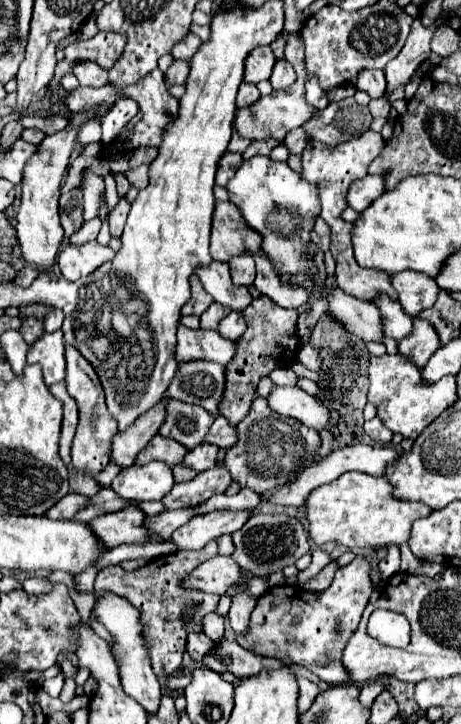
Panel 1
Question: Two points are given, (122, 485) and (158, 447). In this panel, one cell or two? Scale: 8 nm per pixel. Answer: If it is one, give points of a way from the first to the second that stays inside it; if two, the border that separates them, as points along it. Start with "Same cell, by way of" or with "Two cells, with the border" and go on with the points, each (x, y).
Two cells, with the border (135, 463), (145, 465), (149, 462), (161, 461), (162, 463), (167, 463), (170, 467), (172, 467)

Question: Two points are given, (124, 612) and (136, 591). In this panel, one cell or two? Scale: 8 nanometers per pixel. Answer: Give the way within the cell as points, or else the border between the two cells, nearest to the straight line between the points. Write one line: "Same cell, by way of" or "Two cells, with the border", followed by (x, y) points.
Two cells, with the border (95, 594), (106, 591), (116, 592), (119, 596), (129, 600), (134, 607), (138, 608), (138, 611), (141, 611), (152, 667), (155, 676), (162, 683)

